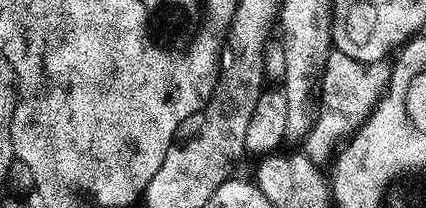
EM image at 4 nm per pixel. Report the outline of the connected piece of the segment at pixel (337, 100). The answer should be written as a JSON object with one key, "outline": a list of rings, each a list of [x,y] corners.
{"outline":[[[338,49],[329,52],[321,77],[319,112],[314,126],[303,142],[303,151],[314,165],[326,166],[325,163],[329,163],[338,149],[367,121],[386,92],[387,84],[391,80],[391,66],[385,59],[364,62],[351,59]]]}

